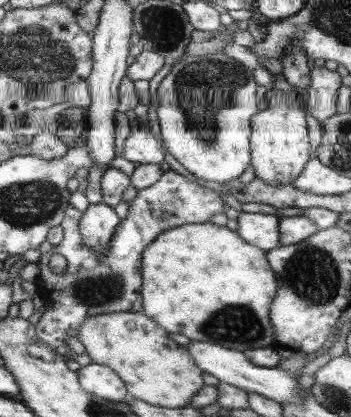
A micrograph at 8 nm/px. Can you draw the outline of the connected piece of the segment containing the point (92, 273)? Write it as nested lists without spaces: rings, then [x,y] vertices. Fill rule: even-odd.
[[[169,169],[163,172],[158,182],[154,186],[147,187],[143,190],[137,190],[133,199],[128,201],[129,209],[126,213],[126,218],[123,219],[122,225],[118,227],[118,231],[112,247],[108,253],[99,254],[96,251],[89,249],[83,243],[82,232],[80,231],[80,221],[85,215],[85,212],[90,206],[87,201],[87,195],[83,191],[75,191],[70,197],[70,206],[66,211],[66,219],[62,221],[64,228],[64,240],[61,245],[52,246],[52,248],[41,255],[39,262],[33,269],[33,283],[36,287],[36,292],[40,293],[43,303],[46,307],[41,319],[35,325],[38,329],[38,336],[41,342],[45,342],[56,354],[61,354],[65,359],[70,357],[65,356],[71,352],[67,348],[67,337],[78,337],[78,329],[82,326],[85,319],[91,316],[110,314],[115,312],[128,311],[131,312],[131,303],[141,295],[142,274],[141,274],[141,257],[142,251],[156,238],[158,233],[166,229],[190,223],[203,223],[209,221],[211,215],[221,213],[222,205],[225,204],[217,193],[200,187],[196,183],[190,183],[183,176]],[[51,255],[63,255],[67,259],[67,268],[63,273],[57,274],[51,271],[49,267],[49,259]]]

